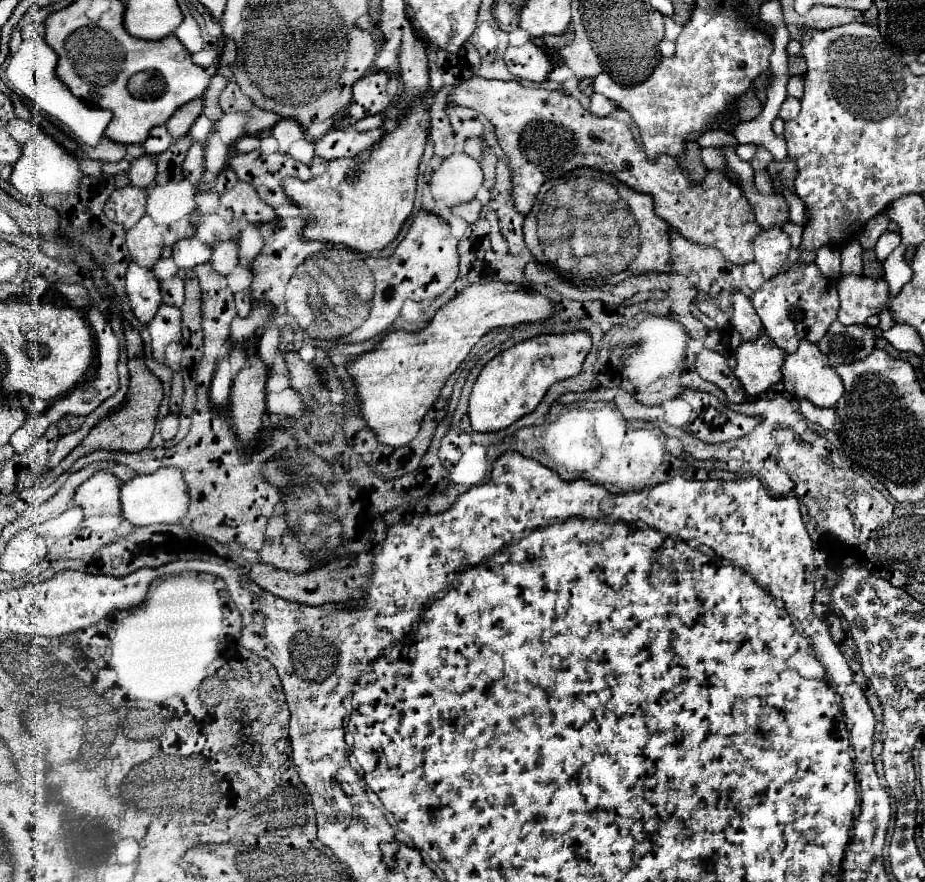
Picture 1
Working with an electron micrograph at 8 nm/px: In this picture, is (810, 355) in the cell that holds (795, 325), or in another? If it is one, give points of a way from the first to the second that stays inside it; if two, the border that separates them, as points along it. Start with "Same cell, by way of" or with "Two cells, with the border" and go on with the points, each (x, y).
Two cells, with the border (785, 354), (794, 353), (798, 349), (799, 343), (802, 340), (811, 341), (811, 343), (817, 344)

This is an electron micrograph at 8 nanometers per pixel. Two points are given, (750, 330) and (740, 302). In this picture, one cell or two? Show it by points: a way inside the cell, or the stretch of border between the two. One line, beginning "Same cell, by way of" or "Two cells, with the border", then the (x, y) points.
Same cell, by way of (745, 321)

